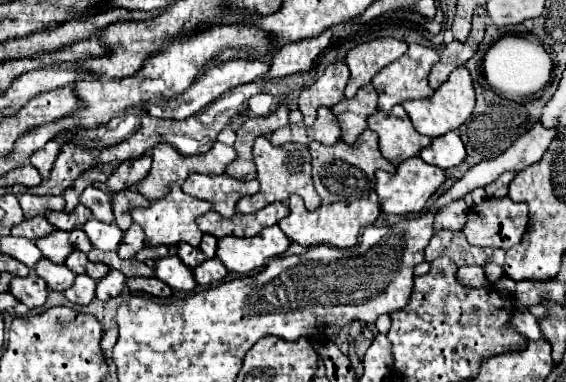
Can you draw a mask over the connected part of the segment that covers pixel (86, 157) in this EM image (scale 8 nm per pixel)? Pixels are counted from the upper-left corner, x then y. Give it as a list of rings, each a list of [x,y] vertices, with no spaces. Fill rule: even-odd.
[[[64,143],[50,179],[42,183],[38,189],[28,189],[38,191],[38,195],[62,195],[76,179],[88,169],[88,163],[100,163],[100,149],[82,149],[74,143]]]

